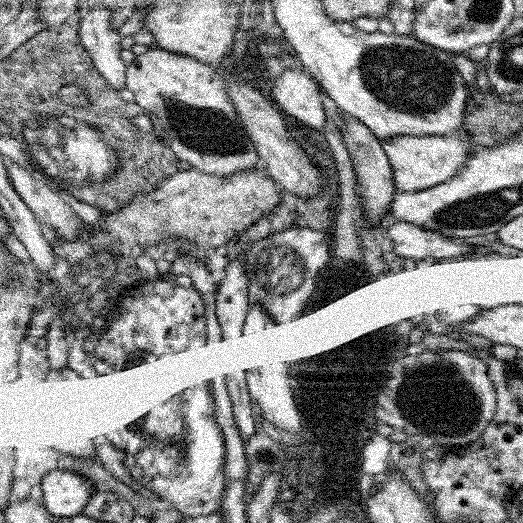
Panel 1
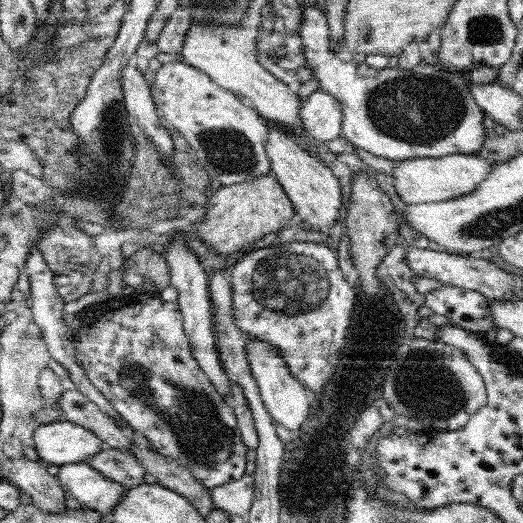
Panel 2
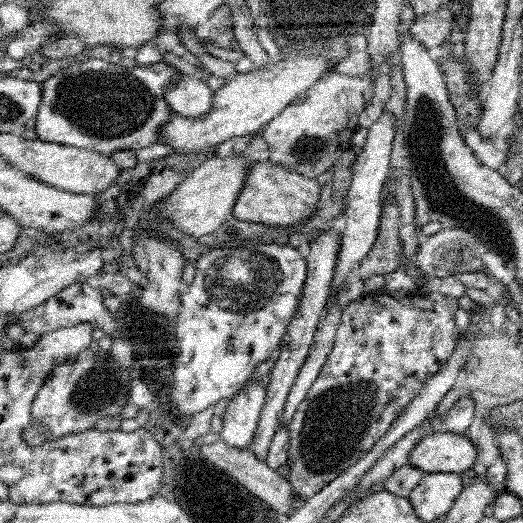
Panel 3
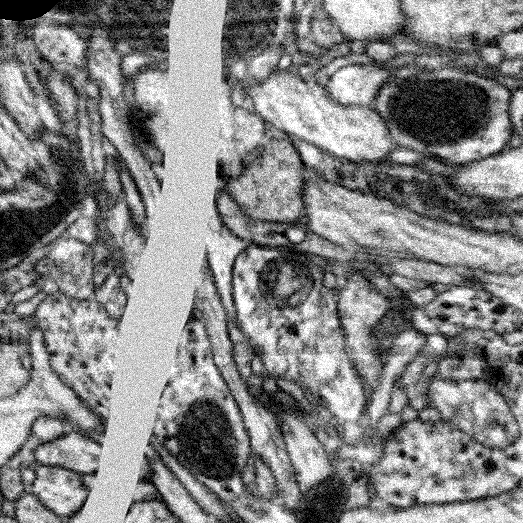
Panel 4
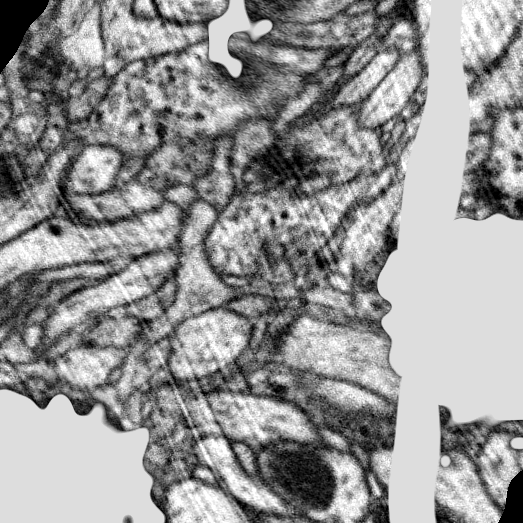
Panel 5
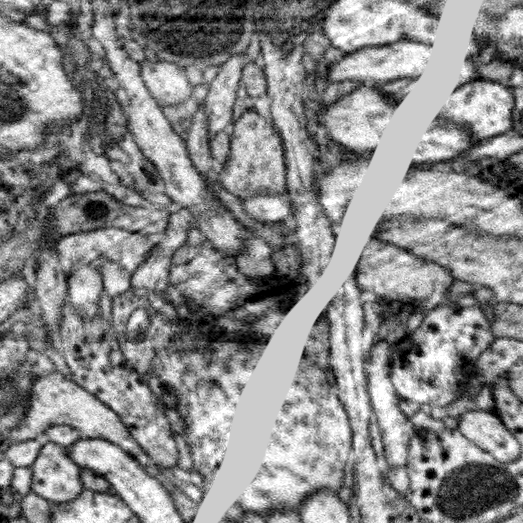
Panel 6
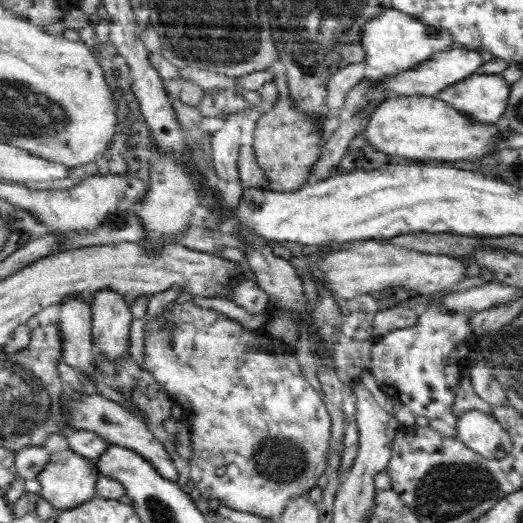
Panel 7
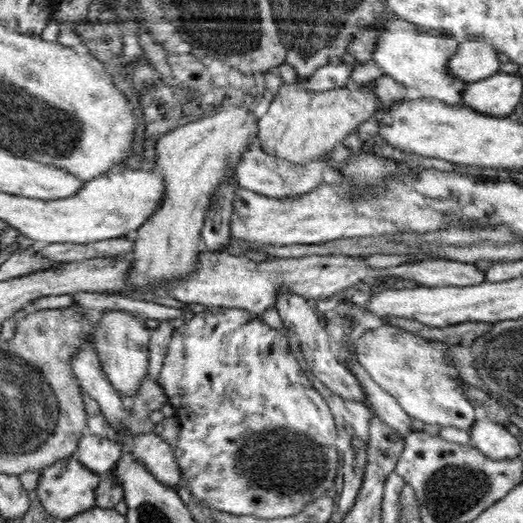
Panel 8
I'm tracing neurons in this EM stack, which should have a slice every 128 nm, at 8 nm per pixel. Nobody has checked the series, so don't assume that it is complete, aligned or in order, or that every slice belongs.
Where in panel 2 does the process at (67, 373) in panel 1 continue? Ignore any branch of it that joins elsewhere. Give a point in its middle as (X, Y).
(77, 408)

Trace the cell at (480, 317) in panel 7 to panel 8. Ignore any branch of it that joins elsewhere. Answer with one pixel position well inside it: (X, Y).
(463, 335)

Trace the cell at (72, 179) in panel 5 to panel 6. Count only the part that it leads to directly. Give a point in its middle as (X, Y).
(84, 287)

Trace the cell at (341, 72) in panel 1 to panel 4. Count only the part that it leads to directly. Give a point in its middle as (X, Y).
(460, 117)

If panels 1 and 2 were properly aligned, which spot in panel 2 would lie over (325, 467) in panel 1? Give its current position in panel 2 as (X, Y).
(316, 449)

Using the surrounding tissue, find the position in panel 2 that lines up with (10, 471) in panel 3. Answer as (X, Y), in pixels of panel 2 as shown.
(513, 469)

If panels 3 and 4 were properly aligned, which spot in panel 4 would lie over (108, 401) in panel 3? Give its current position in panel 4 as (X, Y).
(427, 396)

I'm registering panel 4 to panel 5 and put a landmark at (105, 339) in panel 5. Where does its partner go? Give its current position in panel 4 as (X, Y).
(157, 127)

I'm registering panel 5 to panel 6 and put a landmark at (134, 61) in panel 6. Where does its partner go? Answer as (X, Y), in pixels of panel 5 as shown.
(43, 370)

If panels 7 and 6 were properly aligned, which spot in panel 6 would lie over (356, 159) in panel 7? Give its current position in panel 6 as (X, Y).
(331, 149)

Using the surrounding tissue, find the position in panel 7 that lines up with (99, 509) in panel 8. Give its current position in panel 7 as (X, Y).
(100, 499)

